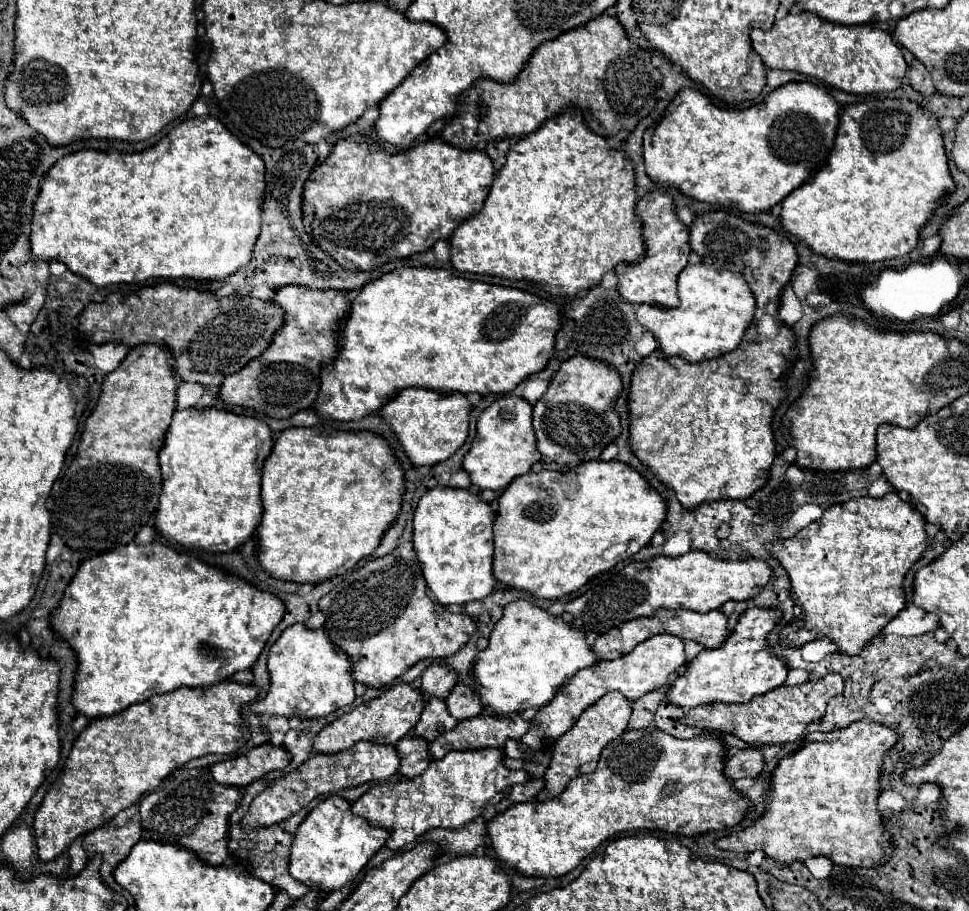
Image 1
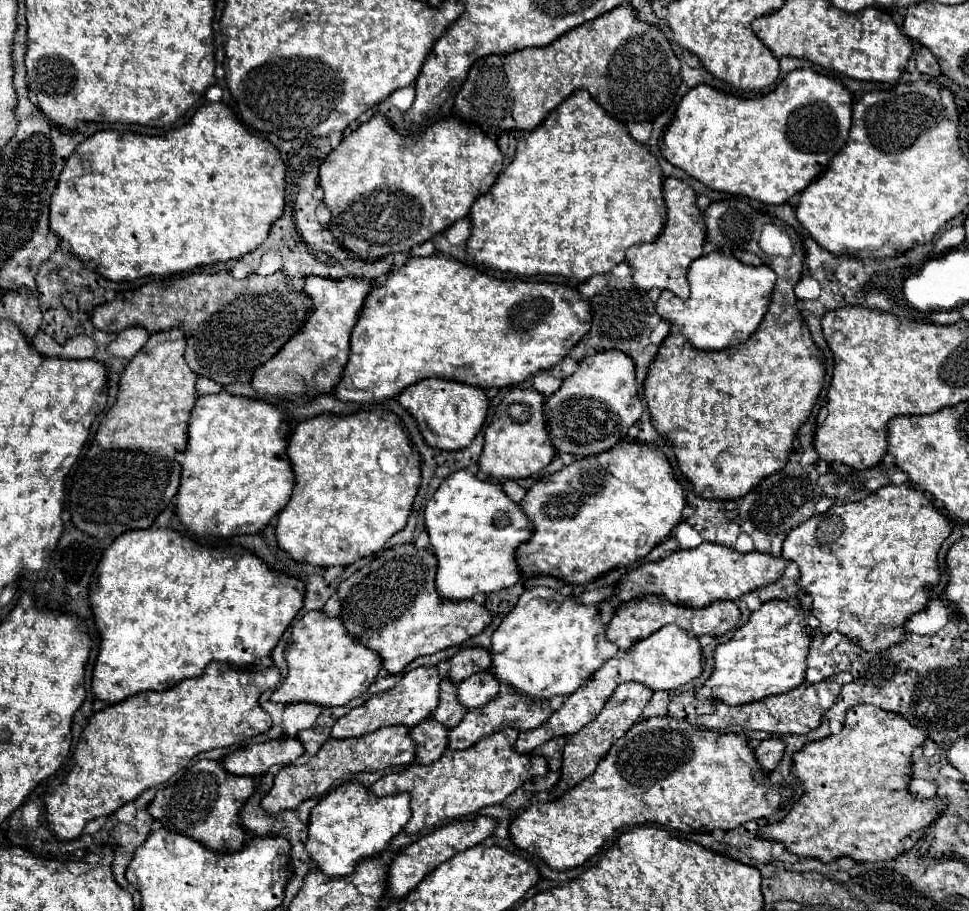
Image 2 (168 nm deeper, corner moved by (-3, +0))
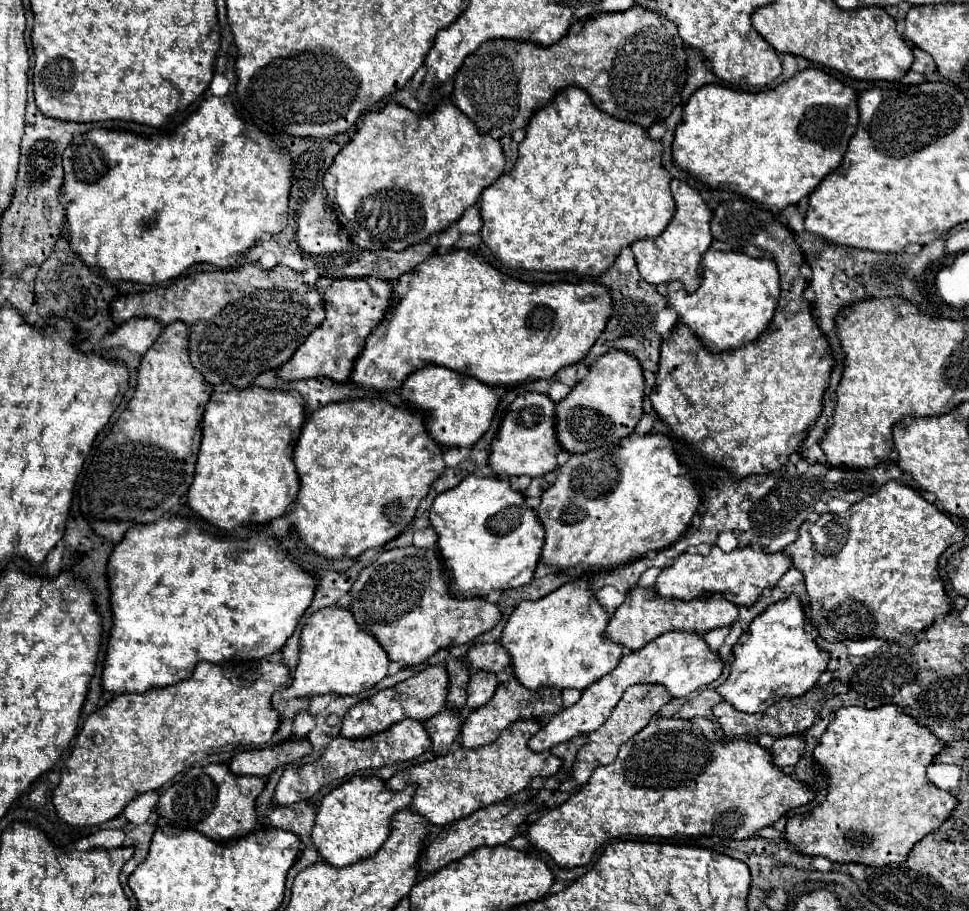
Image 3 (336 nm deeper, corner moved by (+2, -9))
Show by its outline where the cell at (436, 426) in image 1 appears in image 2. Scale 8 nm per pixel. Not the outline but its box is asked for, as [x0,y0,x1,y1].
[399,378,487,450]

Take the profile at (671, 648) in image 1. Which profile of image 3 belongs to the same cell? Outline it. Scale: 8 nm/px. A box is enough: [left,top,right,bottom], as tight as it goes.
[528,631,722,751]

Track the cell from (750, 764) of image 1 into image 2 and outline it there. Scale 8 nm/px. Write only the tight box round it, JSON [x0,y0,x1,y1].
[755,738,785,772]

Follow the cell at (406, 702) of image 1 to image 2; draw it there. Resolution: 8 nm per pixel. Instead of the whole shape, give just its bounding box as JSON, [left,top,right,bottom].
[331,666,441,738]

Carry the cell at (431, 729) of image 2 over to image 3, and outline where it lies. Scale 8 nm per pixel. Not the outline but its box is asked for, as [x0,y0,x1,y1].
[424,709,462,755]

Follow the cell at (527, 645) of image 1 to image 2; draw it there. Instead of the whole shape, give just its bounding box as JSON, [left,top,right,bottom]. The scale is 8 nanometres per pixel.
[491,588,617,698]

